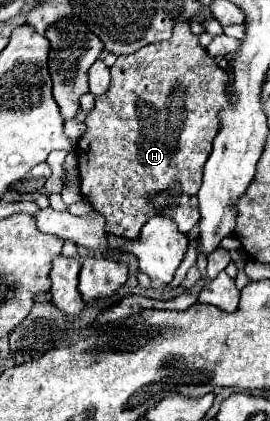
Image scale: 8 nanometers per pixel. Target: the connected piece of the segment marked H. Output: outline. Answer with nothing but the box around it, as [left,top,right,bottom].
[77,22,229,240]

